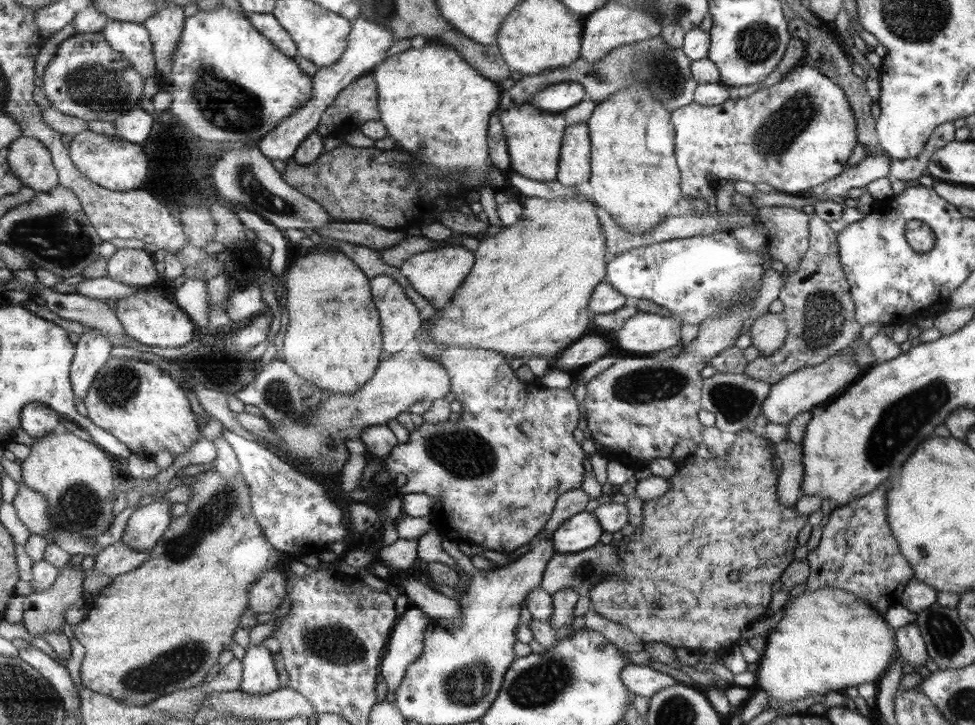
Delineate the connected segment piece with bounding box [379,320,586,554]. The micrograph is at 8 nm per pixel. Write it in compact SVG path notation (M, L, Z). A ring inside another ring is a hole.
M424 321L423 331L419 332L418 351L423 353L424 356L431 357L437 363L443 364L444 368L447 368L448 374L451 376L451 382L453 384L453 391L458 401L462 403L462 412L460 412L460 419L457 422L440 422L438 424L430 424L426 422L426 419L421 419L421 423L417 423L415 430L410 432L409 442L406 444L398 444L391 452L390 455L383 460L385 470L382 475L379 476L379 480L383 481L383 484L390 484L394 489L402 493L428 493L436 502L434 518L437 521L438 526L443 527L440 532L445 538L452 541L467 540L476 544L483 545L486 549L496 550L498 552L509 554L514 552L517 548L524 546L532 541L536 536L542 532L544 525L552 516L552 510L554 510L554 504L556 504L557 498L560 494L568 492L575 488L580 488L580 482L582 482L582 474L584 474L584 464L582 464L582 458L584 452L582 452L582 444L578 444L572 436L574 428L578 426L578 402L576 398L566 390L560 389L546 389L545 387L532 386L533 392L530 390L530 383L528 386L524 382L520 382L514 374L514 370L508 366L506 358L502 352L496 352L495 350L484 350L483 348L460 348L459 346L445 346L445 344L437 344L431 337L431 322ZM398 474L404 474L406 476L406 483L403 486L396 486L395 478Z

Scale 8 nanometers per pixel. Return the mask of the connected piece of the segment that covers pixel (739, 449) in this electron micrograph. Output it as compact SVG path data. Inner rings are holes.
M752 428L738 431L738 441L734 441L732 447L723 451L723 454L716 459L705 460L692 456L685 462L677 463L676 473L668 478L672 482L672 488L656 500L646 501L642 513L642 525L636 527L634 535L624 536L621 541L612 541L615 546L618 558L621 560L623 568L617 574L609 574L602 582L593 586L590 590L590 602L594 610L600 616L612 622L628 626L628 628L645 642L663 642L671 646L674 650L678 647L688 648L696 653L714 651L723 654L739 646L742 630L746 630L756 619L762 618L766 614L770 602L772 602L773 586L781 574L794 561L792 552L798 546L797 538L800 530L808 524L810 517L798 514L795 506L787 506L779 500L778 480L779 473L774 471L773 460L775 458L775 445L770 441L762 439L762 434L754 433Z

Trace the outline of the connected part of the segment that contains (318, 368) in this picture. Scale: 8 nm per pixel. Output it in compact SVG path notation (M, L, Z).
M330 249L323 253L303 251L286 271L286 282L281 284L283 301L288 309L289 322L282 342L282 354L302 379L312 382L319 390L328 394L352 395L363 388L375 375L381 363L383 334L380 334L378 308L372 302L368 275L345 253Z

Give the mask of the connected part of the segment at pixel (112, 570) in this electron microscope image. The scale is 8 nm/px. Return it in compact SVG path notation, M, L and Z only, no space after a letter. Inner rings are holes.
M122 541L110 544L95 556L94 567L86 571L86 576L94 573L115 577L134 571L145 562L150 551L151 548L148 550L128 548Z

